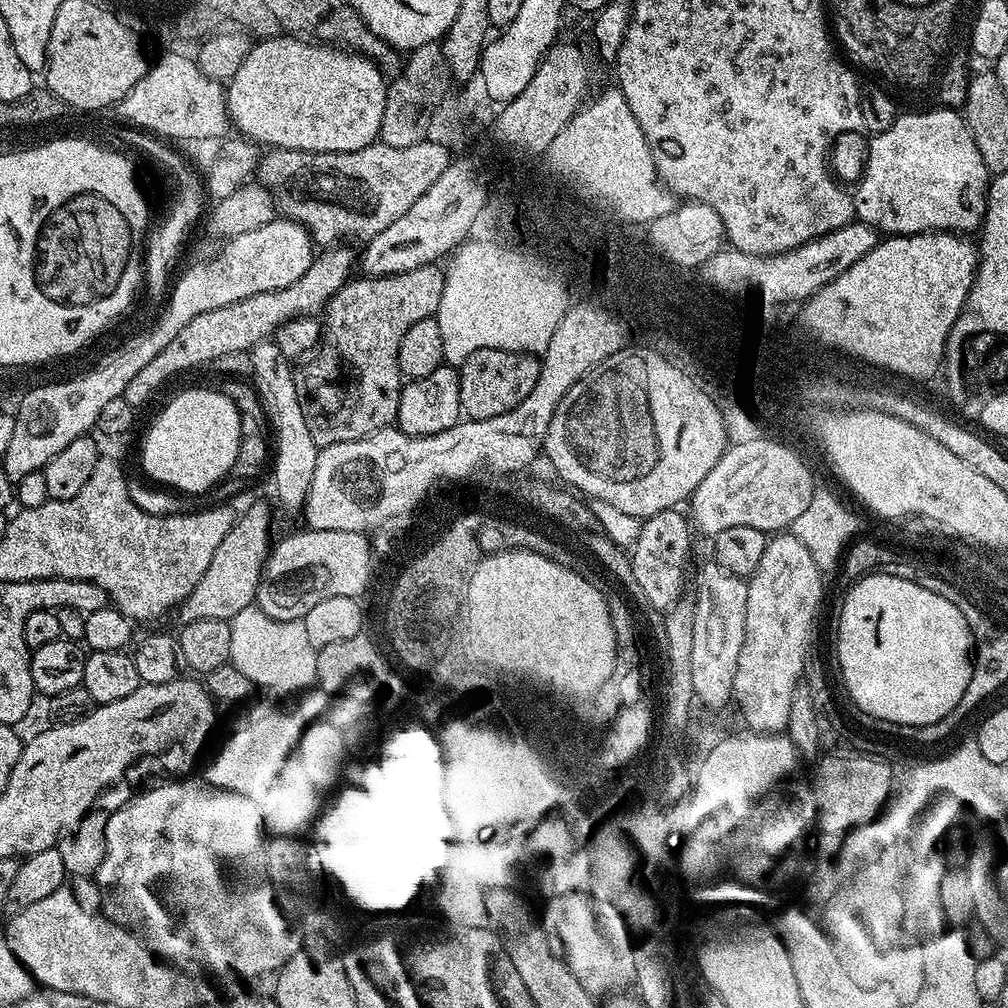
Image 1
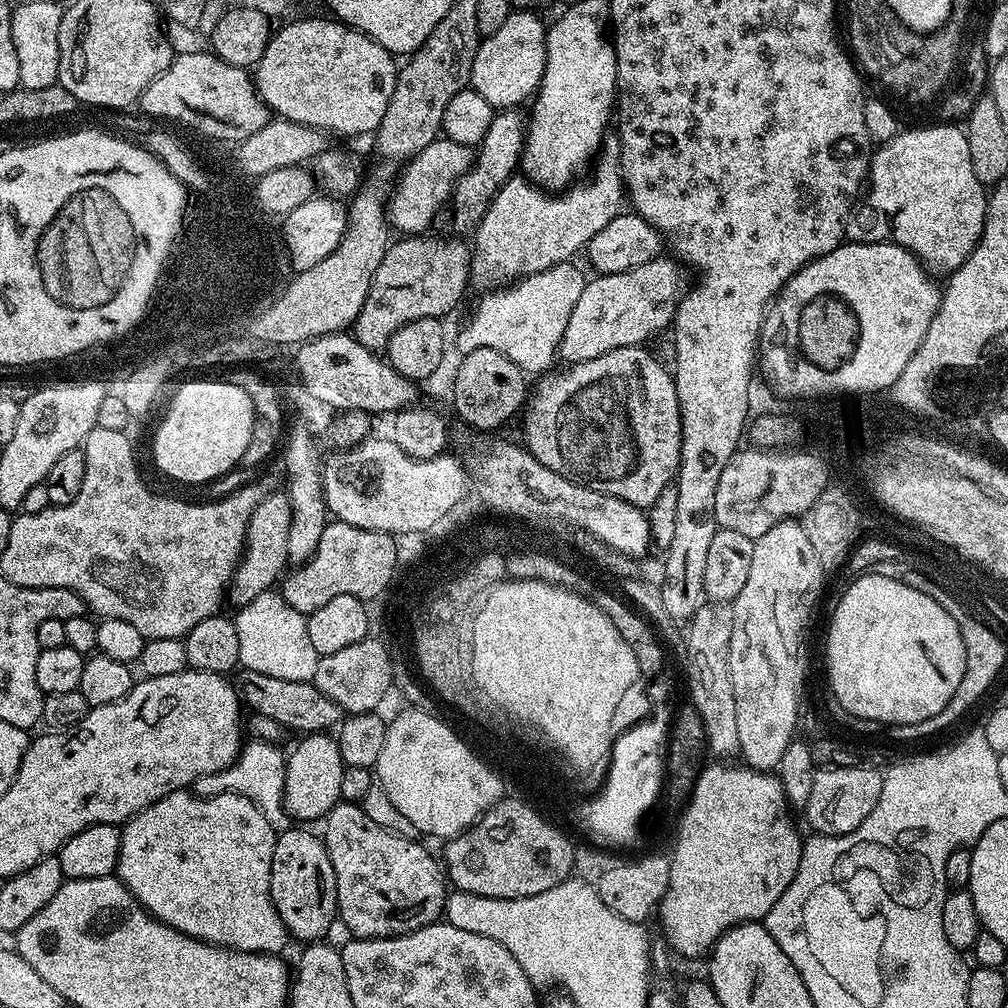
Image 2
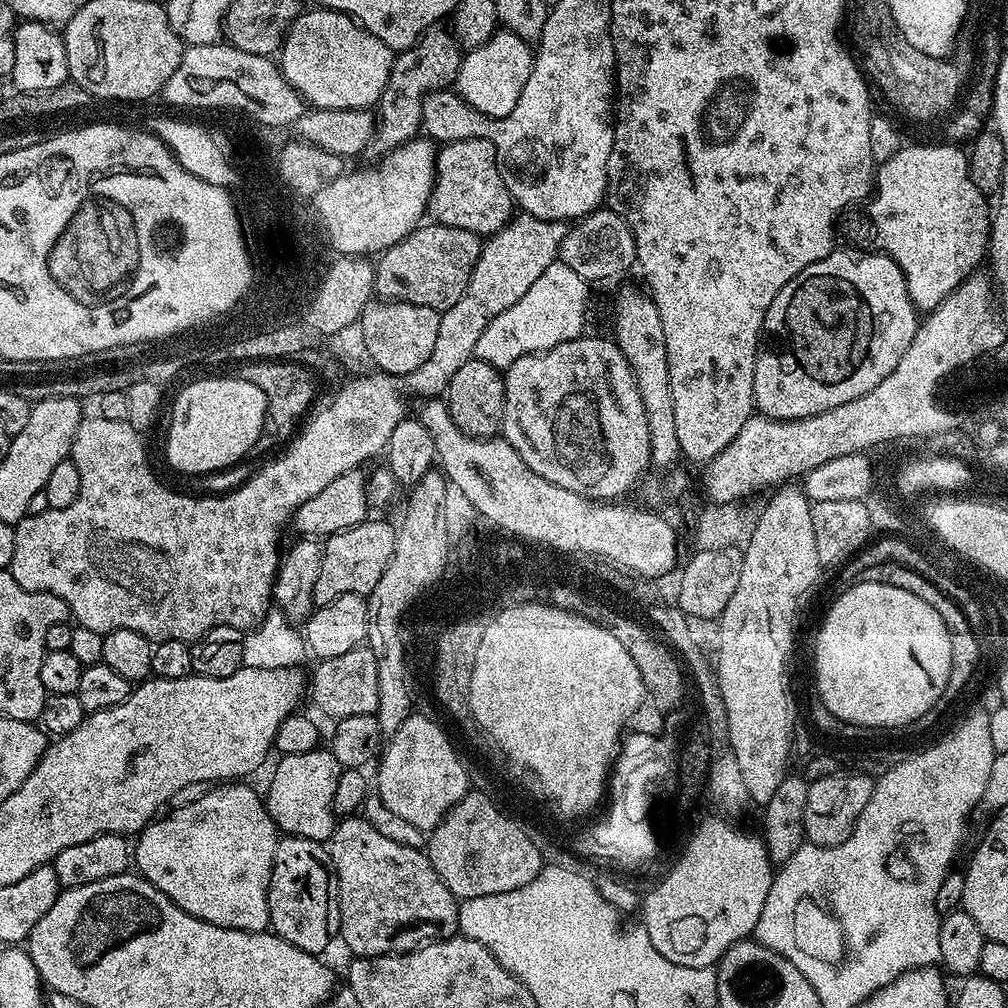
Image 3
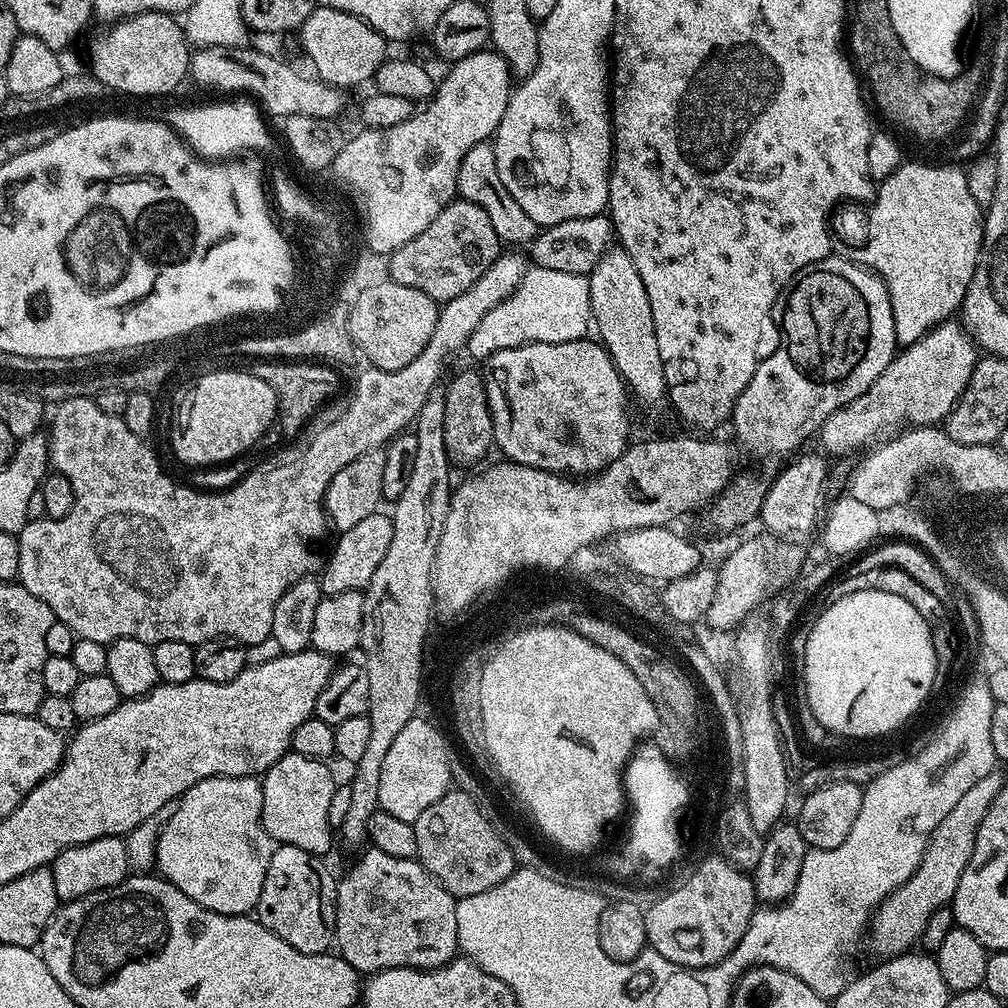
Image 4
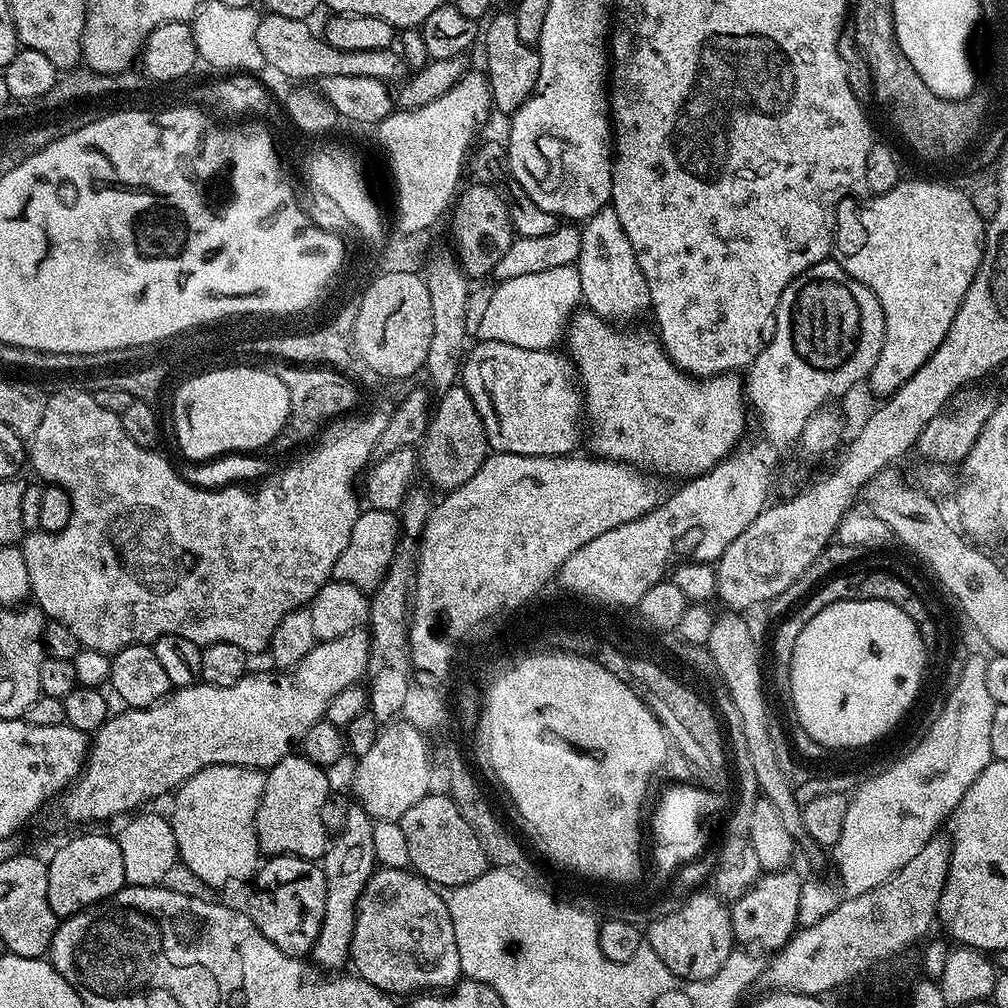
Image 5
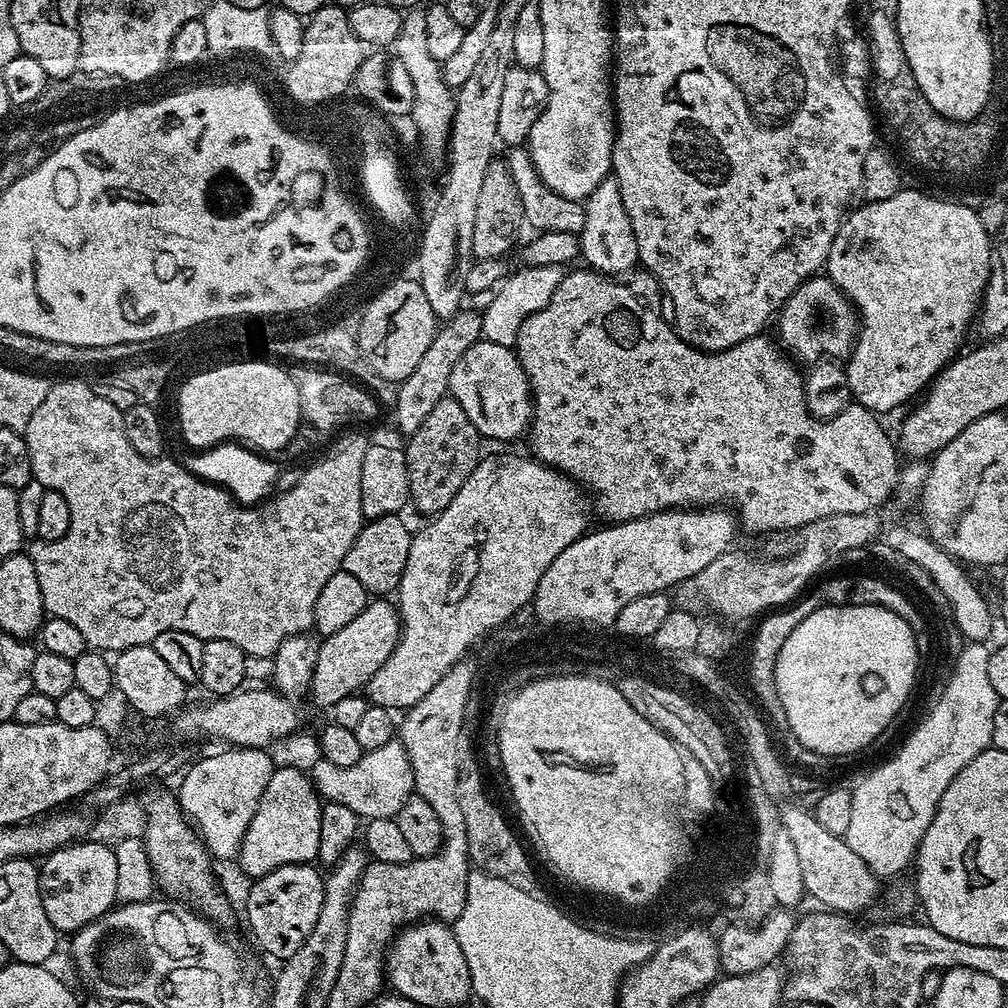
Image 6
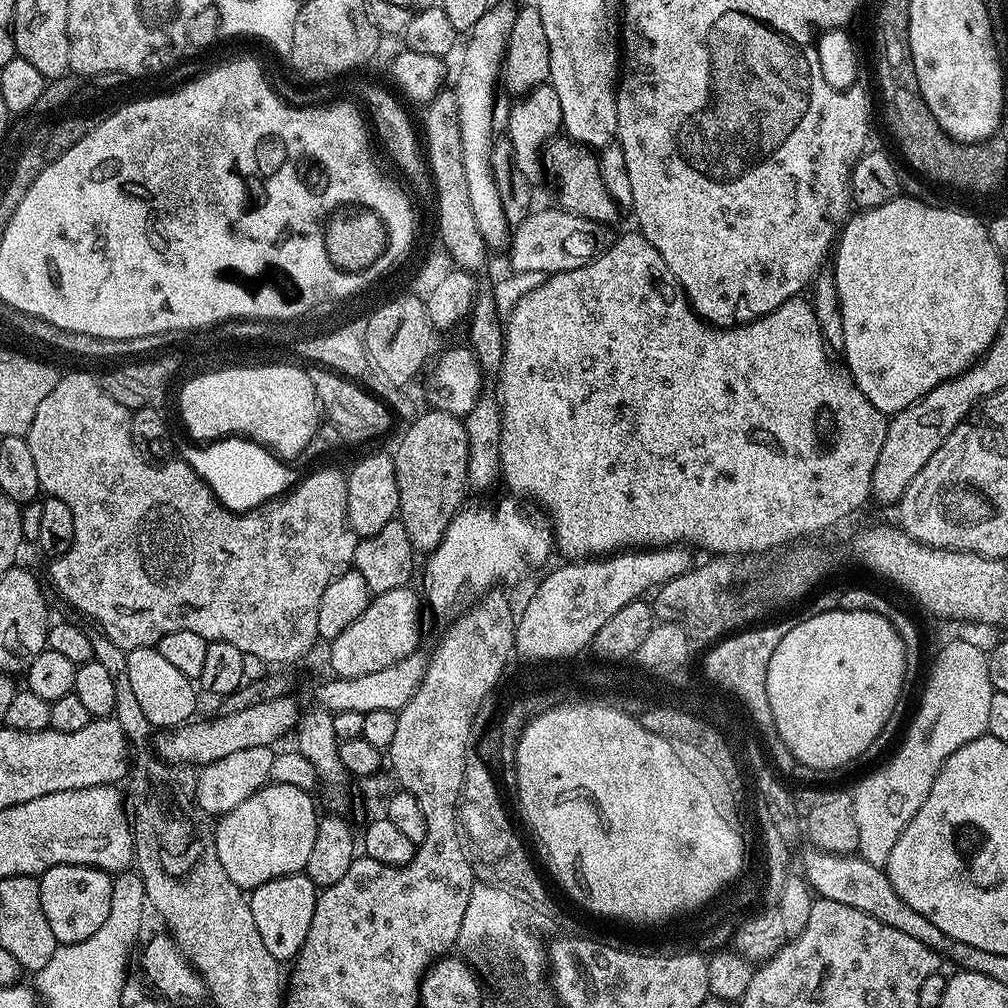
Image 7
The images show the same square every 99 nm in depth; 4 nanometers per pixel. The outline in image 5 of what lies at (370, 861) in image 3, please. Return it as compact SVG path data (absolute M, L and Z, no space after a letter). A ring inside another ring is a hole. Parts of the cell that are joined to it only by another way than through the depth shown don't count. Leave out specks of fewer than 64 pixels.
M377 867L360 895L356 925L352 939L350 964L355 975L378 986L389 994L428 994L433 990L451 990L461 979L458 942L454 938L454 922L450 918L448 901L423 876L408 868Z

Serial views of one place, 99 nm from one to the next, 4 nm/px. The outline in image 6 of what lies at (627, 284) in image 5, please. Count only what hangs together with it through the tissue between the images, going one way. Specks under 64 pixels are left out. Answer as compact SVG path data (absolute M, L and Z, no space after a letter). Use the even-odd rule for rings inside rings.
M609 174L605 180L598 182L583 205L584 225L580 228L578 237L579 255L588 263L585 265L593 272L603 272L613 278L631 273L640 264L638 238L634 238L634 226L630 226L630 214L626 214L622 190L616 177Z

